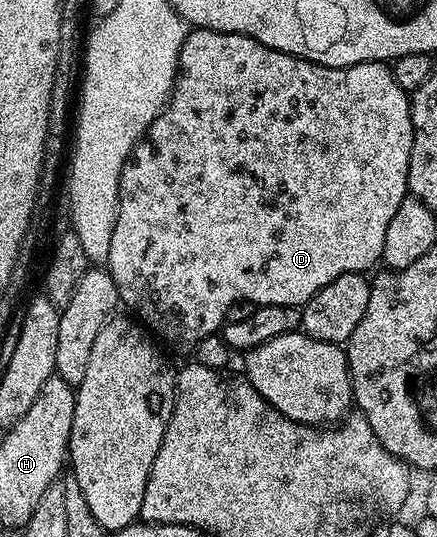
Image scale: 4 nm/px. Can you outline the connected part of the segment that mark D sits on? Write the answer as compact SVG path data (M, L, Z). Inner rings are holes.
M199 28L187 32L184 47L178 60L178 74L174 80L174 90L170 93L170 100L166 102L166 108L162 110L161 115L150 125L150 130L147 131L146 136L130 152L130 157L126 161L126 166L122 168L122 174L120 175L116 227L112 227L112 248L108 251L108 259L106 260L112 279L116 283L119 302L123 306L127 305L131 309L129 312L147 330L153 331L155 329L168 344L193 347L200 343L200 339L215 336L221 330L226 321L228 307L232 307L234 301L250 301L255 307L260 305L293 305L301 307L305 305L308 299L312 299L312 295L316 295L316 291L320 291L320 287L332 283L332 279L336 279L345 273L365 274L367 272L366 269L372 268L374 264L377 266L382 260L384 235L388 232L388 223L392 223L392 215L396 215L400 203L408 196L406 180L408 179L408 167L410 166L410 156L412 155L410 98L411 94L405 93L400 87L400 83L396 83L393 68L385 61L356 63L355 65L337 69L336 67L324 67L311 61L305 61L296 55L288 55L284 51L276 51L272 47L264 47L264 43L260 43L248 35L221 33L220 31Z

